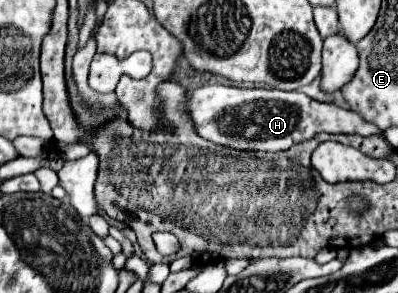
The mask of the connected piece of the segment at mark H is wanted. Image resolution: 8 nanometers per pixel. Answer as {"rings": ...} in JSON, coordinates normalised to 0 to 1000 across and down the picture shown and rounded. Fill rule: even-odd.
{"rings":[[[520,290],[505,304],[490,304],[470,324],[475,338],[475,379],[480,399],[505,454],[505,468],[545,488],[545,495],[565,495],[565,502],[585,502],[585,509],[611,509],[611,515],[706,515],[706,509],[726,509],[731,495],[741,495],[746,481],[766,481],[776,468],[786,468],[791,454],[822,447],[822,454],[897,454],[897,461],[957,461],[957,447],[947,440],[947,427],[922,420],[917,406],[907,406],[897,386],[847,365],[837,352],[807,352],[791,338],[776,338],[766,317],[751,311],[696,311],[696,304],[601,304],[601,297],[575,297],[575,290]]]}

